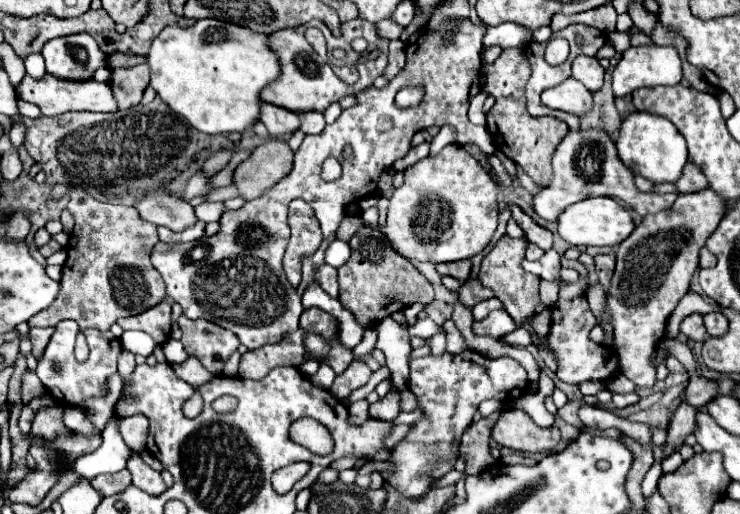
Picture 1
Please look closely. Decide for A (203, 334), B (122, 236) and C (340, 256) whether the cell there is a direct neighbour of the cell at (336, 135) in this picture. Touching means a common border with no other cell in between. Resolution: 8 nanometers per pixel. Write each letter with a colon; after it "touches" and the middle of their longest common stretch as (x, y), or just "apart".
A: touches (214, 323)
B: touches (158, 271)
C: touches (325, 252)

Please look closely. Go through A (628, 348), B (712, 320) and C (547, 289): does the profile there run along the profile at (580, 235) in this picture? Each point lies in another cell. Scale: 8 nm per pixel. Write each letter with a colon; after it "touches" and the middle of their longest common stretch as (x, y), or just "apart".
A: touches (626, 237)
B: apart
C: apart

